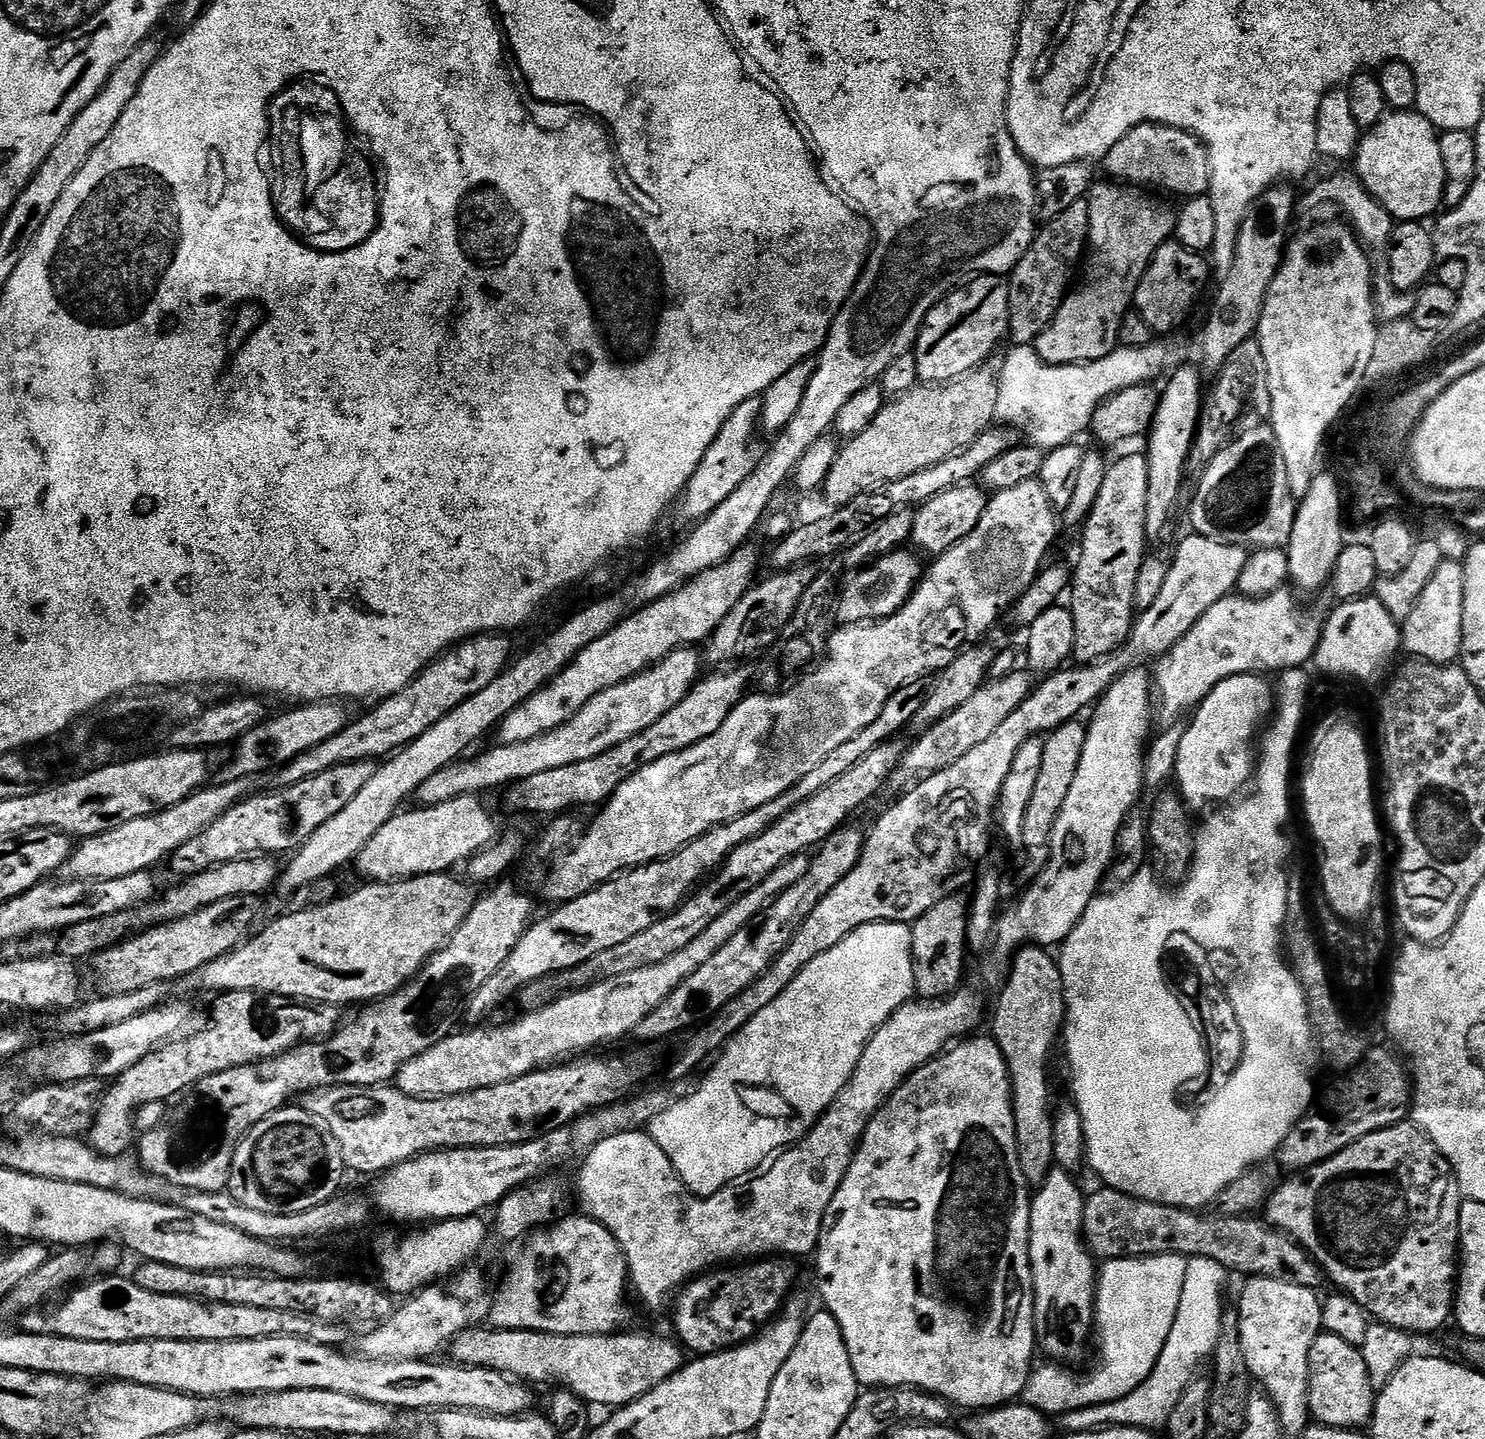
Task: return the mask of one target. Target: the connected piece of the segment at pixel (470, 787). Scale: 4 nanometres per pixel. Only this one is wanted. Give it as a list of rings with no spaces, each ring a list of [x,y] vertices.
[[[692,646],[676,648],[665,660],[659,660],[634,678],[602,690],[602,694],[592,698],[570,722],[555,728],[553,732],[544,732],[538,738],[526,742],[500,744],[482,753],[477,760],[468,760],[465,764],[449,764],[422,782],[418,791],[419,803],[433,806],[450,802],[459,796],[485,794],[491,788],[500,788],[503,784],[516,786],[521,780],[534,778],[534,774],[546,774],[546,770],[558,770],[562,766],[586,762],[586,758],[598,758],[598,754],[606,754],[606,750],[654,726],[662,714],[674,710],[674,706],[686,698],[686,694],[702,676],[702,656],[696,652],[699,651]]]

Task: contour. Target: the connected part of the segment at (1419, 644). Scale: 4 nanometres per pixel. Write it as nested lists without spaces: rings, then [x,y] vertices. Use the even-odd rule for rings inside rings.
[[[1446,560],[1434,570],[1434,578],[1426,585],[1426,590],[1414,604],[1414,610],[1402,621],[1402,648],[1409,657],[1417,660],[1428,660],[1431,664],[1452,666],[1460,659],[1460,647],[1462,646],[1462,602],[1466,594],[1466,574],[1464,566],[1458,560]]]

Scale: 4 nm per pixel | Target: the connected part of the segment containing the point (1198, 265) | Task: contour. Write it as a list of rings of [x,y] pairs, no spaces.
[[[1169,242],[1167,244],[1163,244],[1161,248],[1156,251],[1154,254],[1154,258],[1150,262],[1150,266],[1146,270],[1146,274],[1142,274],[1142,282],[1138,282],[1138,290],[1136,291],[1136,299],[1134,301],[1134,310],[1137,312],[1142,318],[1146,318],[1146,326],[1150,326],[1152,328],[1153,333],[1160,334],[1160,332],[1172,332],[1175,328],[1180,328],[1184,323],[1188,320],[1188,315],[1192,312],[1192,307],[1196,304],[1196,299],[1199,298],[1200,295],[1204,292],[1204,287],[1208,284],[1208,268],[1210,272],[1210,264],[1207,259],[1199,252],[1191,252],[1190,250],[1186,250],[1182,247],[1182,245]]]

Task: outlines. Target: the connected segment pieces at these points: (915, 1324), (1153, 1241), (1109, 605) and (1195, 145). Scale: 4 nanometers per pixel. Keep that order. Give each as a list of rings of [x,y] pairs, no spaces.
[[[980,1035],[949,1047],[935,1060],[910,1073],[890,1099],[873,1114],[856,1146],[846,1178],[838,1186],[826,1210],[820,1241],[814,1253],[820,1296],[828,1303],[825,1304],[826,1311],[838,1322],[842,1338],[846,1338],[846,1350],[850,1350],[850,1362],[858,1383],[865,1389],[918,1388],[931,1396],[941,1396],[957,1409],[972,1408],[968,1410],[998,1408],[1023,1397],[1028,1377],[1034,1371],[1032,1355],[1038,1352],[1036,1327],[1032,1321],[1032,1263],[1028,1253],[1032,1201],[1030,1185],[1024,1180],[1018,1162],[1016,1123],[1012,1113],[1012,1077],[996,1041]]]
[[[1100,1186],[1093,1196],[1084,1201],[1084,1222],[1082,1239],[1089,1252],[1097,1261],[1134,1260],[1142,1256],[1183,1256],[1191,1258],[1201,1256],[1206,1262],[1218,1262],[1229,1273],[1241,1272],[1244,1278],[1270,1278],[1278,1282],[1290,1282],[1294,1286],[1306,1286],[1313,1290],[1325,1283],[1326,1277],[1304,1247],[1291,1240],[1285,1232],[1280,1232],[1263,1219],[1250,1220],[1247,1215],[1215,1216],[1213,1214],[1195,1214],[1183,1208],[1172,1208],[1156,1201],[1146,1201],[1140,1197],[1119,1192],[1107,1186]]]
[[[1132,452],[1129,456],[1124,456],[1121,460],[1111,461],[1106,470],[1106,478],[1102,482],[1102,490],[1098,490],[1098,498],[1092,507],[1092,513],[1082,525],[1082,533],[1084,532],[1084,541],[1080,544],[1080,561],[1076,564],[1076,572],[1074,568],[1074,575],[1070,580],[1070,607],[1072,609],[1072,617],[1074,618],[1074,646],[1072,647],[1072,654],[1075,663],[1080,666],[1093,664],[1096,660],[1101,660],[1104,656],[1110,655],[1111,652],[1123,646],[1128,637],[1132,634],[1132,625],[1134,623],[1134,609],[1136,603],[1134,602],[1134,582],[1138,582],[1138,570],[1144,565],[1144,558],[1146,549],[1144,544],[1149,543],[1148,535],[1146,534],[1146,485],[1150,483],[1150,470],[1148,469],[1148,457],[1136,452]]]
[[[1139,124],[1106,154],[1102,167],[1111,179],[1144,190],[1157,188],[1179,198],[1205,195],[1212,187],[1212,158],[1208,148],[1194,134],[1170,128],[1165,124]]]

